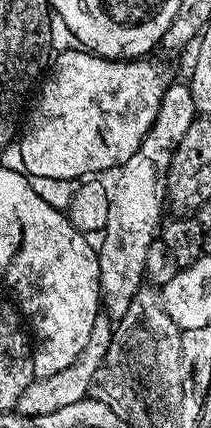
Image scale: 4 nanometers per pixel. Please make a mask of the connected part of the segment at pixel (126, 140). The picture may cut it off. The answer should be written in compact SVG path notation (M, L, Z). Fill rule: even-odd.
M85 49L77 50L78 51L62 51L59 55L57 52L56 58L53 60L48 74L41 80L40 86L37 88L37 91L39 90L38 100L35 101L34 108L30 111L30 120L28 120L27 123L25 120L24 134L21 136L21 139L23 139L20 139L20 146L22 149L22 165L27 176L35 175L36 177L52 177L53 179L81 180L83 177L97 176L94 175L97 171L112 170L111 172L113 172L115 169L121 168L122 164L128 161L128 157L132 157L132 153L136 153L136 149L140 149L140 145L144 141L144 137L152 129L152 125L158 116L158 110L162 104L164 93L172 82L172 76L170 76L169 73L166 72L165 69L158 63L106 59L102 55L91 53Z

